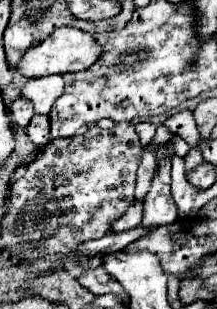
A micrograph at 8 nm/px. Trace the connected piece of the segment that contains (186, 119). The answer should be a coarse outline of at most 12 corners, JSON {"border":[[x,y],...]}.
{"border":[[189,109],[165,121],[173,133],[195,137],[193,113]]}

